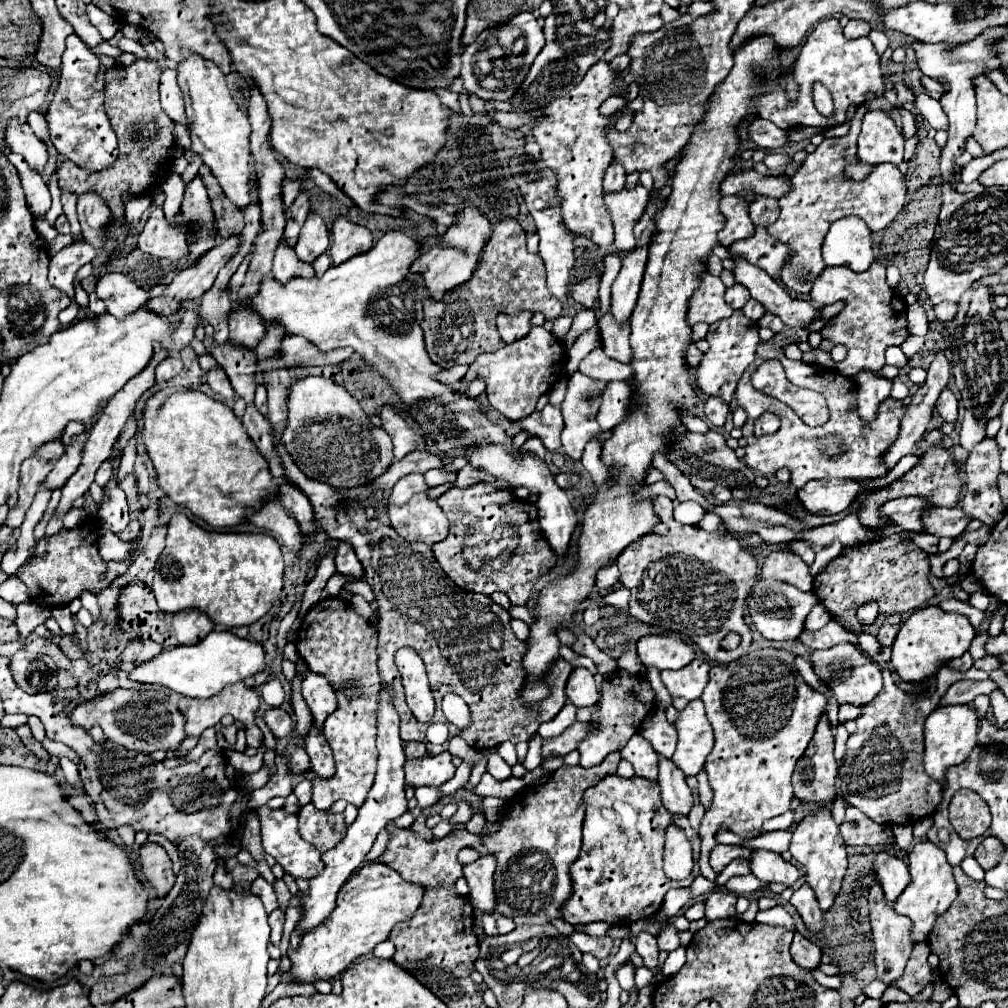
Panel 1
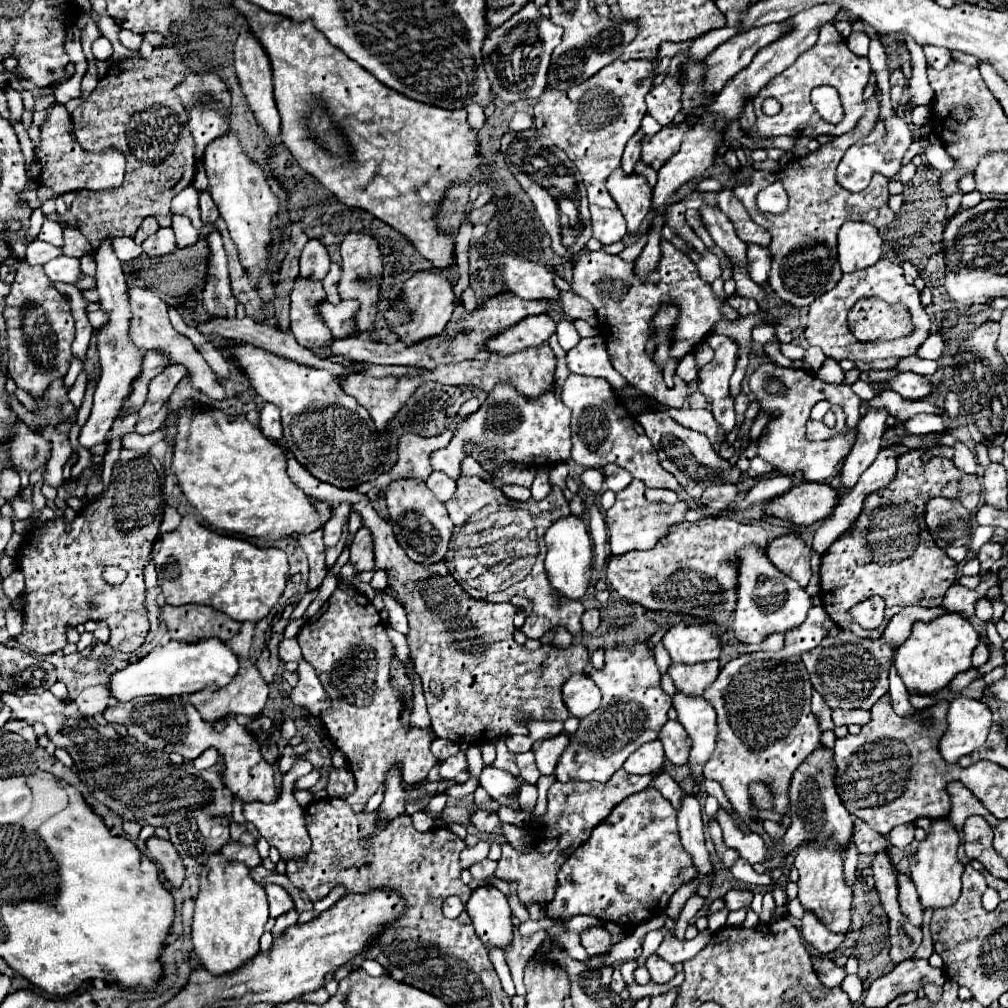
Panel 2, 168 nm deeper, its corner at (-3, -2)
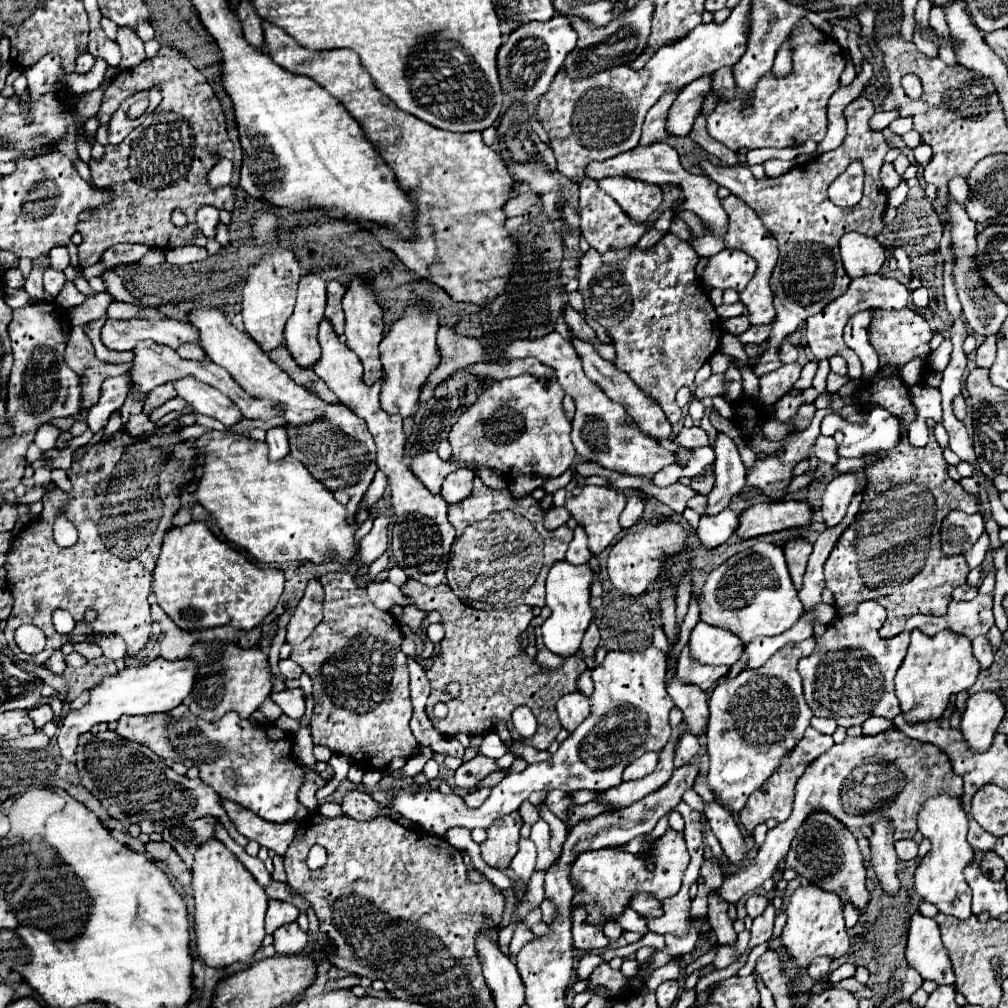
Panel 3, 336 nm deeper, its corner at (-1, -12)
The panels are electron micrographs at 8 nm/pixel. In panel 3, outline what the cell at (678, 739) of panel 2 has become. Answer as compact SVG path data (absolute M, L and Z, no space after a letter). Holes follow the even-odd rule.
M690 732L684 734L684 736L680 738L680 742L678 742L678 746L676 746L676 760L674 760L676 768L678 768L678 766L684 766L684 764L688 764L688 762L692 762L692 760L696 758L698 750L700 750L698 738L692 736Z

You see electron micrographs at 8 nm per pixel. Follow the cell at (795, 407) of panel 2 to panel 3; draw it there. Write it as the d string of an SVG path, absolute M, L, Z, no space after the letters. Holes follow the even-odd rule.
M804 404L804 406L800 406L798 412L796 412L796 416L793 418L796 429L789 433L788 436L793 436L804 431L810 425L815 413L816 408L814 408L814 404Z

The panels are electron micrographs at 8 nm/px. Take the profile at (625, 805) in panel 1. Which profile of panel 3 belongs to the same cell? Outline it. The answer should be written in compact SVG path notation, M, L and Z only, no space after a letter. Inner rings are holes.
M668 828L664 838L654 844L650 862L654 862L654 870L646 868L646 860L640 854L626 854L618 848L582 852L572 864L572 882L580 884L584 890L574 894L572 906L584 904L588 908L588 920L602 926L606 920L618 920L622 916L622 910L628 906L634 892L652 892L658 900L678 894L690 862L684 834Z

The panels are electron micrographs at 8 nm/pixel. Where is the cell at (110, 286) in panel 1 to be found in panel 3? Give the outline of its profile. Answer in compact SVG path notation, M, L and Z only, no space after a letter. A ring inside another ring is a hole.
M184 378L184 380L176 380L174 388L180 398L184 398L188 404L194 406L194 412L198 414L212 416L228 428L242 420L238 406L226 394L222 394L220 390L208 384L200 384L196 380Z

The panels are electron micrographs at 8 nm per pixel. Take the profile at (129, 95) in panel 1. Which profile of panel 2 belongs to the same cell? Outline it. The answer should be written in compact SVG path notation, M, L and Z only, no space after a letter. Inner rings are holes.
M160 46L152 52L148 60L132 58L118 64L112 64L106 72L106 78L102 78L96 86L96 90L90 94L90 98L78 106L72 112L74 120L74 132L78 142L86 146L88 150L104 150L106 146L114 146L126 156L126 178L120 188L112 190L76 190L74 202L70 206L70 212L78 218L78 230L88 238L92 248L98 244L98 238L102 234L114 234L118 236L134 236L140 222L146 216L154 216L160 226L170 226L172 214L170 214L170 202L172 198L192 184L194 180L194 140L190 136L190 130L186 126L186 110L178 96L172 92L172 88L182 82L182 78L190 72L190 68L182 62L180 52L174 46Z

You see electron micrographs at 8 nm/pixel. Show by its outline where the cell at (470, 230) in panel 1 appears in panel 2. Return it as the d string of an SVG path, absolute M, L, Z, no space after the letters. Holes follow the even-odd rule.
M420 270L404 282L402 294L406 298L408 308L412 310L412 320L402 322L398 326L390 326L390 330L406 344L414 344L414 342L420 342L422 338L442 334L446 322L450 320L452 310L456 308L456 294L454 294L452 282L446 280L442 274L436 274L432 270Z

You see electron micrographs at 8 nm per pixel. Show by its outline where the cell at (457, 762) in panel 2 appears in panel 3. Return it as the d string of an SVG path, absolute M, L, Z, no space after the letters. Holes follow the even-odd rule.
M476 756L476 758L464 762L464 764L456 770L456 774L454 774L454 784L456 784L458 788L462 788L462 790L466 790L466 788L472 790L472 788L478 786L480 780L484 780L488 774L498 772L498 770L500 770L500 768L498 768L496 760L486 758L486 756Z

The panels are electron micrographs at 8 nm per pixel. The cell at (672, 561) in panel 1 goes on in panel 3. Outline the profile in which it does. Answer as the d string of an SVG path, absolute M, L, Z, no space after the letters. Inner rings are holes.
M674 522L648 524L644 528L638 528L636 532L630 532L616 543L616 546L610 548L608 574L612 584L624 594L644 594L648 586L656 582L662 564L686 548L684 544L686 540L688 540L688 532Z

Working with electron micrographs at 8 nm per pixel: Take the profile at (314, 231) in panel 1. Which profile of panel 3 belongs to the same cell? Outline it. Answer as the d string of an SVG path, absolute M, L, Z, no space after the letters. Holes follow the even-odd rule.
M308 274L300 278L298 284L298 298L296 298L296 308L294 314L288 318L286 324L286 348L292 354L292 358L296 360L298 366L302 368L314 368L314 364L320 360L322 352L320 352L320 344L318 344L318 326L322 322L322 314L324 314L324 306L326 306L326 282L316 276L316 274Z

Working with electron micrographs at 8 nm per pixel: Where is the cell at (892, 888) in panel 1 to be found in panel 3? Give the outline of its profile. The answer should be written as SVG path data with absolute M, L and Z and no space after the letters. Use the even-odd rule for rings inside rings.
M912 914L906 960L924 980L934 980L936 984L954 984L956 980L938 926L922 914Z

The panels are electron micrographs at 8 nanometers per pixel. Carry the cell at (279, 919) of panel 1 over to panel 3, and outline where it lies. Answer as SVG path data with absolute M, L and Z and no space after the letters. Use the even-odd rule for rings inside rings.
M292 922L288 926L280 926L274 932L274 946L276 946L278 956L300 954L308 946L308 934L304 930L300 930L300 926L296 922Z

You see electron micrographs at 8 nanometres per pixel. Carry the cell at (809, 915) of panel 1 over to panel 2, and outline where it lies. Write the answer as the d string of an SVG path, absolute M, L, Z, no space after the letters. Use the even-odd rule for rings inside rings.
M804 910L804 916L802 916L802 936L820 954L828 954L828 952L832 952L832 950L836 950L840 946L840 942L844 940L844 934L836 934L832 930L826 930L824 922L818 922L818 920L820 918L816 918L814 912Z

